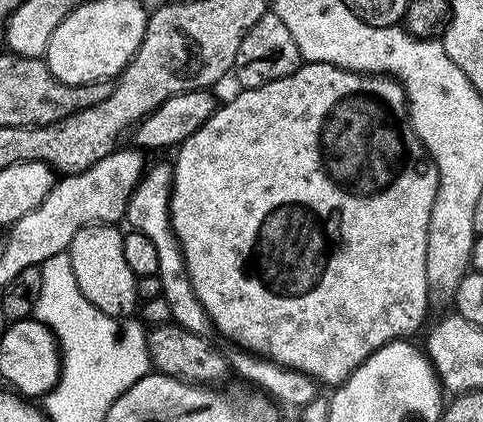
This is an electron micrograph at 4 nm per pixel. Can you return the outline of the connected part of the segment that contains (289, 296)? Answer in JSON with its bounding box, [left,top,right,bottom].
[170,61,438,387]

